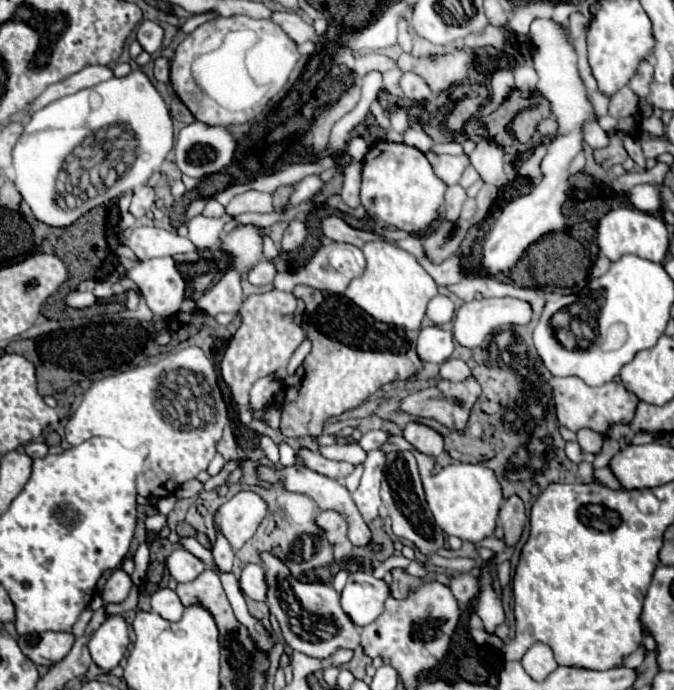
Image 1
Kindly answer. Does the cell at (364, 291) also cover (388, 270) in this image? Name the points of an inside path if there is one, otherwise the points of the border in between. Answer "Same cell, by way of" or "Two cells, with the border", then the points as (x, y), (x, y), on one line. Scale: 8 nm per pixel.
Same cell, by way of (373, 277)

